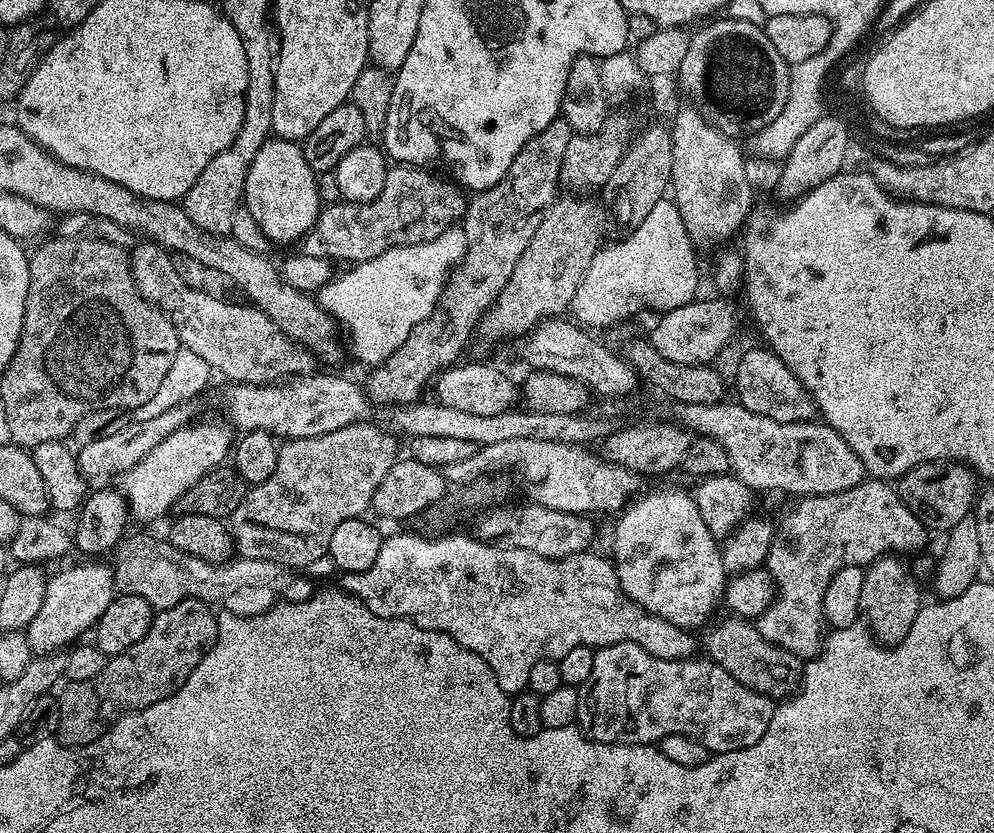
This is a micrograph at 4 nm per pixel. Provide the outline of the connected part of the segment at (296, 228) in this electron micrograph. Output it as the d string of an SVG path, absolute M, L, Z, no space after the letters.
M269 138L259 148L247 172L243 203L268 240L297 243L316 224L322 207L317 177L297 141Z

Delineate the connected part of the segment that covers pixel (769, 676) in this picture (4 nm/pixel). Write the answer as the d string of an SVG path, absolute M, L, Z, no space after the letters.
M744 618L727 619L728 620L720 621L717 619L715 622L709 623L707 627L703 629L703 655L707 657L707 659L711 660L712 663L722 666L722 670L726 670L726 674L730 674L730 678L742 682L742 686L746 686L758 694L771 696L773 698L787 698L791 696L800 686L802 664L797 656L790 654L786 650L782 650L778 646L774 646L772 642L766 642L766 638L762 638L762 634L758 634L755 623L749 622Z

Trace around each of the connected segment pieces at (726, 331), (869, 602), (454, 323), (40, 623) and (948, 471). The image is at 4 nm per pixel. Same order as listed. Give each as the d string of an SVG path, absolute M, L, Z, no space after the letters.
M697 298L690 304L670 309L657 319L660 321L650 333L650 339L662 358L683 364L713 363L712 359L719 354L720 347L727 342L728 335L732 332L732 308L727 304L729 301L724 298L716 299L718 300Z
M889 554L879 556L873 564L864 568L862 578L862 598L860 610L866 627L881 645L891 646L904 640L914 622L914 618L920 613L922 599L920 600L921 585L911 577L908 564L899 555Z
M557 118L550 127L542 130L510 162L510 170L506 170L498 183L490 186L484 192L475 193L468 200L468 209L464 212L462 221L462 231L466 238L466 250L459 264L452 269L447 284L444 286L444 292L440 295L438 301L439 315L444 315L444 320L429 318L423 320L421 324L416 324L414 330L410 330L410 338L402 342L386 362L375 365L368 376L366 383L366 395L373 405L388 404L395 406L398 404L414 404L421 399L424 387L431 385L436 377L444 371L445 368L451 368L457 363L460 351L468 344L468 339L472 336L472 331L477 331L478 325L488 307L498 298L498 294L510 282L510 274L514 274L514 266L518 266L518 258L522 258L526 246L530 246L530 238L534 238L534 230L538 230L546 210L555 204L558 199L556 188L561 187L559 172L562 170L563 158L566 153L566 146L574 137L571 126L563 118Z
M76 564L62 569L57 576L49 575L42 606L26 629L33 653L51 654L63 649L63 644L75 645L87 628L95 629L116 591L114 572L109 565L107 568L104 564Z
M931 460L914 466L895 481L894 487L900 503L924 523L925 529L937 528L941 534L947 534L954 526L958 526L958 522L969 519L973 511L974 492L972 496L968 489L969 472L968 465L957 464L955 460Z

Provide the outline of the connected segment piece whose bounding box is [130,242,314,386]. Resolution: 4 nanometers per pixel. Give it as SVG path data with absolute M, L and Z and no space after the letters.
M143 243L130 252L132 280L140 296L168 315L181 345L198 354L202 362L211 366L213 373L220 375L221 372L228 382L263 386L280 384L313 371L313 353L282 334L261 308L248 302L227 304L203 287L186 286L174 270L168 249L161 244Z

